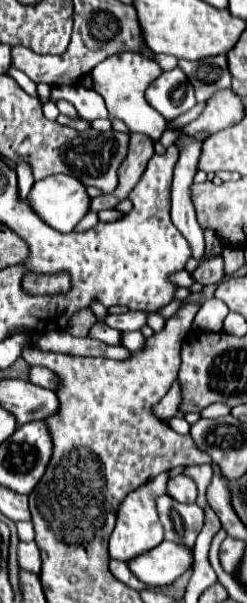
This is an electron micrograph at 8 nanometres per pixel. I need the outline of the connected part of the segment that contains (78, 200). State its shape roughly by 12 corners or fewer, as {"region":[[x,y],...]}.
{"region":[[67,175],[35,181],[33,213],[71,233],[89,213],[81,181]]}

